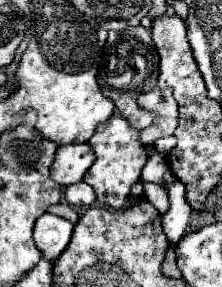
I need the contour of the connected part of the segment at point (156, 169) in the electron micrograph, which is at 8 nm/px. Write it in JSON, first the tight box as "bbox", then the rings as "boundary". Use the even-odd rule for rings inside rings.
{"bbox":[142,150,168,184],"boundary":[[[152,150],[152,154],[148,158],[148,164],[142,170],[142,180],[144,182],[156,182],[156,184],[160,184],[162,182],[160,176],[164,174],[164,170],[168,170],[168,166],[164,162],[164,156],[158,154],[156,150]]]}

